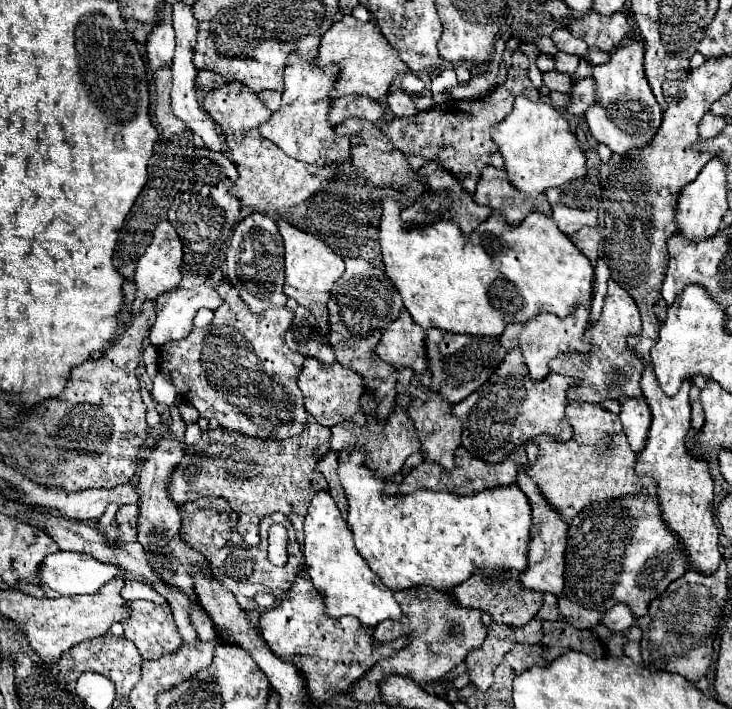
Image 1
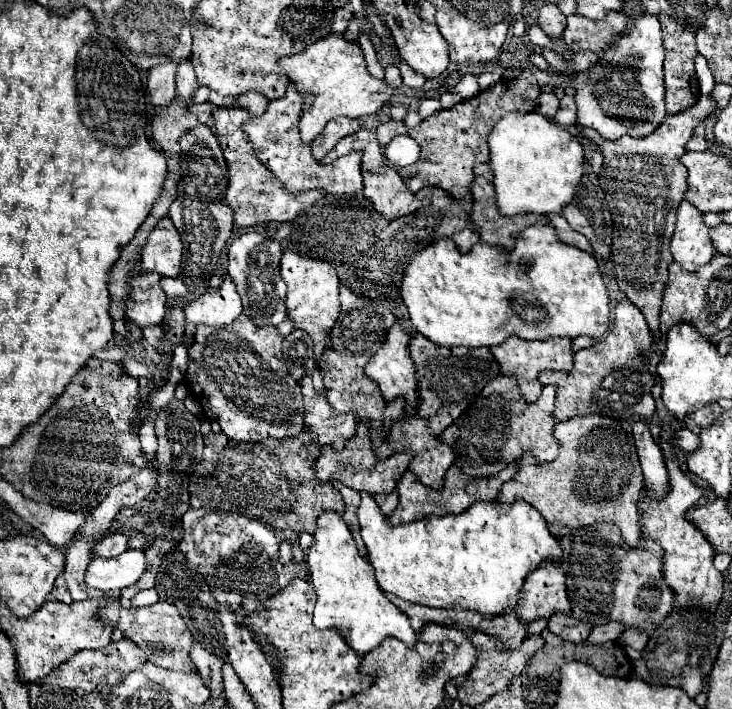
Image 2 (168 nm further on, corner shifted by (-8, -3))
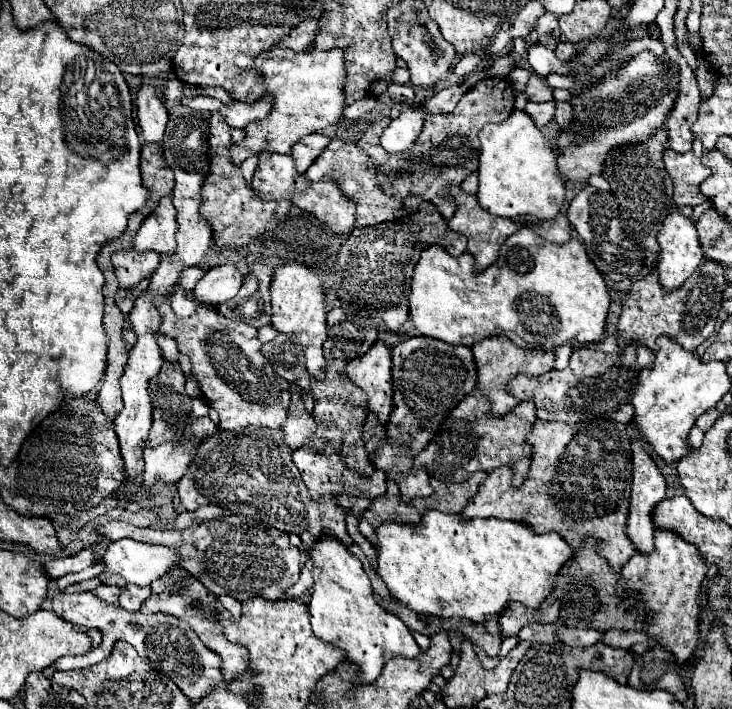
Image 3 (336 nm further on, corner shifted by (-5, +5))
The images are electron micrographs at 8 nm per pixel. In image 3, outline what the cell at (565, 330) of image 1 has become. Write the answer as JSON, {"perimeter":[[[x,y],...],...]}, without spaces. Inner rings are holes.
{"perimeter":[[[496,336],[474,344],[472,352],[474,352],[474,362],[478,364],[478,384],[476,384],[476,388],[490,400],[490,416],[504,416],[506,412],[514,410],[514,406],[518,404],[518,400],[510,398],[510,394],[506,390],[508,380],[512,380],[518,374],[540,376],[540,374],[552,370],[552,364],[554,364],[554,352],[522,350],[514,342],[510,342],[508,338],[496,338]]]}

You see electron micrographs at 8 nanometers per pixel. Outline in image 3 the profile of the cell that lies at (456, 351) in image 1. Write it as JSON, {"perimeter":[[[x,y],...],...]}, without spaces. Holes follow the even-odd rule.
{"perimeter":[[[428,336],[406,338],[392,348],[392,386],[394,410],[386,424],[390,444],[408,446],[412,456],[420,454],[438,432],[444,418],[458,402],[474,390],[476,364],[472,350],[466,346],[450,346]]]}

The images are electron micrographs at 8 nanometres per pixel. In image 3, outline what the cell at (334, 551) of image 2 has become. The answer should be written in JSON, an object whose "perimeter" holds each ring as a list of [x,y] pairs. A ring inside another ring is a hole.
{"perimeter":[[[322,536],[322,540],[308,550],[308,556],[314,560],[314,594],[308,606],[312,630],[324,642],[342,648],[346,652],[346,662],[358,666],[356,686],[376,682],[386,660],[394,656],[416,658],[420,654],[420,646],[404,622],[378,606],[360,560],[352,556],[344,544]]]}

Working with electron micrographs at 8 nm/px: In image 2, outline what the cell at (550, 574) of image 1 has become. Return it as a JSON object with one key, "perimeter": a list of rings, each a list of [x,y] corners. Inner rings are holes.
{"perimeter":[[[547,560],[527,576],[519,592],[515,612],[523,622],[549,618],[555,612],[571,614],[571,604],[565,592],[565,572],[561,568],[561,562]]]}

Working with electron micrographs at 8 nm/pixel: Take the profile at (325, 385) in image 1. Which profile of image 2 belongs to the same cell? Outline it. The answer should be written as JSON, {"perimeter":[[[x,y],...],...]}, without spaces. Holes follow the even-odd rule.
{"perimeter":[[[305,376],[301,382],[303,398],[305,398],[305,424],[313,432],[313,440],[319,446],[333,446],[335,450],[341,450],[347,440],[355,436],[357,430],[357,418],[353,418],[353,412],[337,414],[323,392],[317,392],[313,386],[313,380]]]}

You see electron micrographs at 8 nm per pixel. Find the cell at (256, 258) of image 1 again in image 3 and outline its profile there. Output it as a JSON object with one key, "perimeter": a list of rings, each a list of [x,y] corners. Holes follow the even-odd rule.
{"perimeter":[[[254,264],[250,268],[252,268],[252,276],[244,282],[240,294],[236,294],[236,298],[232,298],[228,304],[218,306],[218,312],[226,318],[246,322],[254,328],[262,328],[270,324],[268,286],[272,282],[274,272],[262,264]]]}

